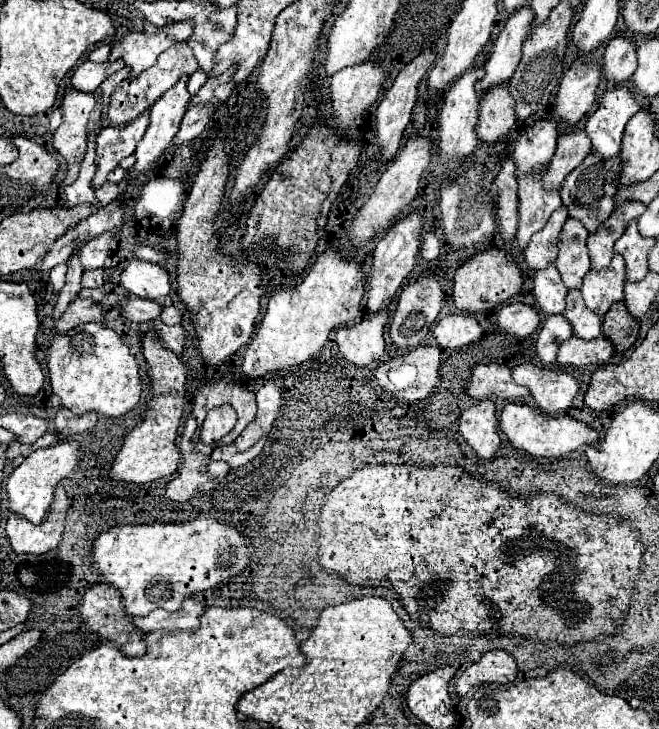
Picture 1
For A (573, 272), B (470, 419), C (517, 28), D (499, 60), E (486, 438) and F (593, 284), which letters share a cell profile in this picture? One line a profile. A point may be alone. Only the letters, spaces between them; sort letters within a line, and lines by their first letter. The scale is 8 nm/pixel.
A
B E
C D
F

